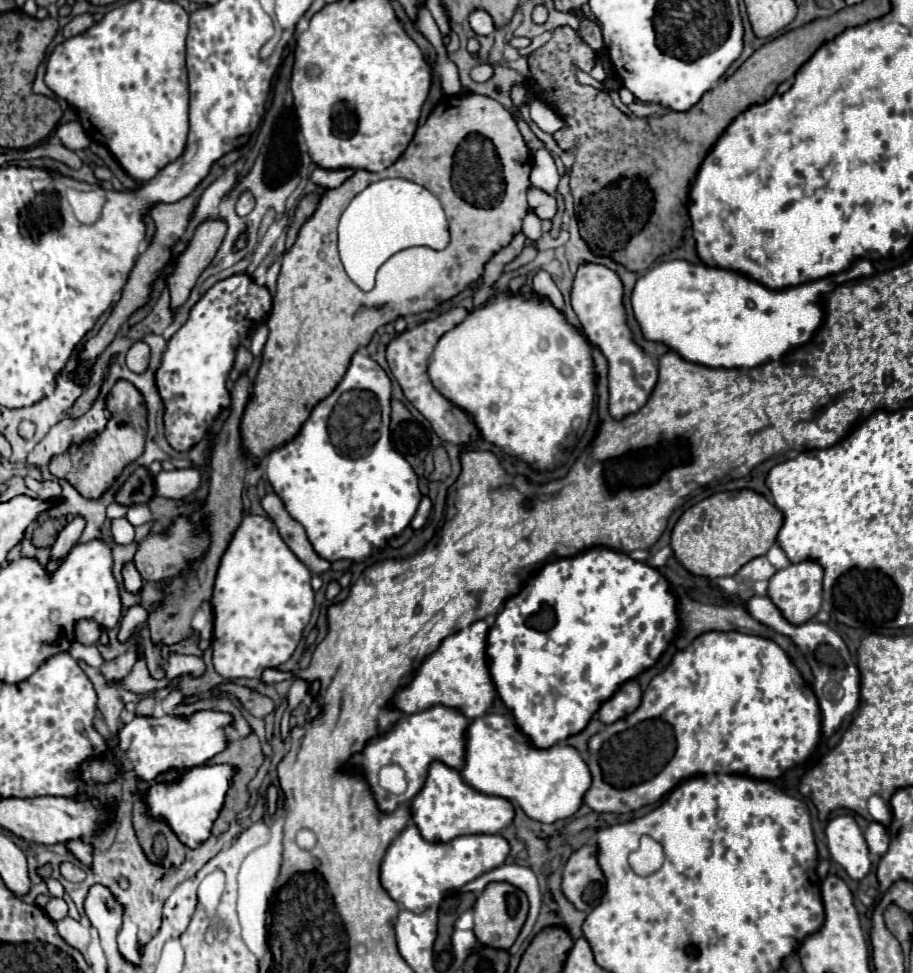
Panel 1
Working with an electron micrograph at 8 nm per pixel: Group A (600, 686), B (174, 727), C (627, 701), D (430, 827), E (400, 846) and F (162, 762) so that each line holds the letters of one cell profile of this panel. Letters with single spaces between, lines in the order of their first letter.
A
B F
C
D
E

